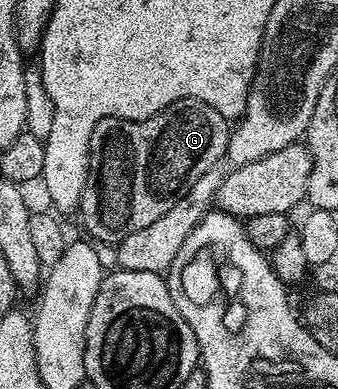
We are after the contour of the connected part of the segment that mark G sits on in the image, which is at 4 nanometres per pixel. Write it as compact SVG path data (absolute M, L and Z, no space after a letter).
M178 100L165 110L144 120L122 120L121 118L101 118L91 131L91 145L87 147L87 181L81 194L78 211L83 212L86 235L92 241L118 245L133 230L157 222L174 204L205 174L224 159L229 135L229 121L213 106L200 100Z

